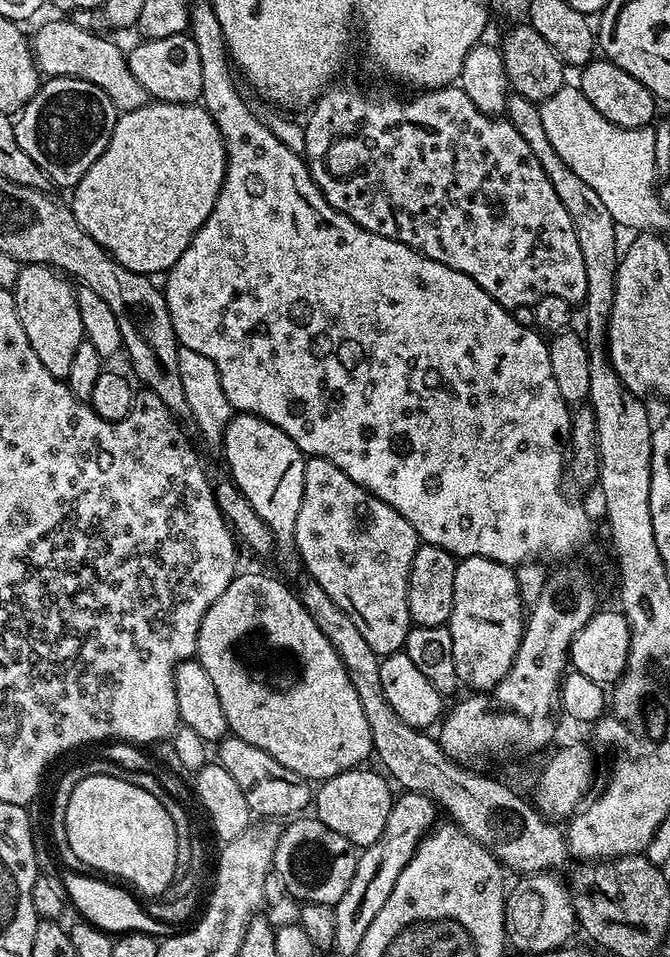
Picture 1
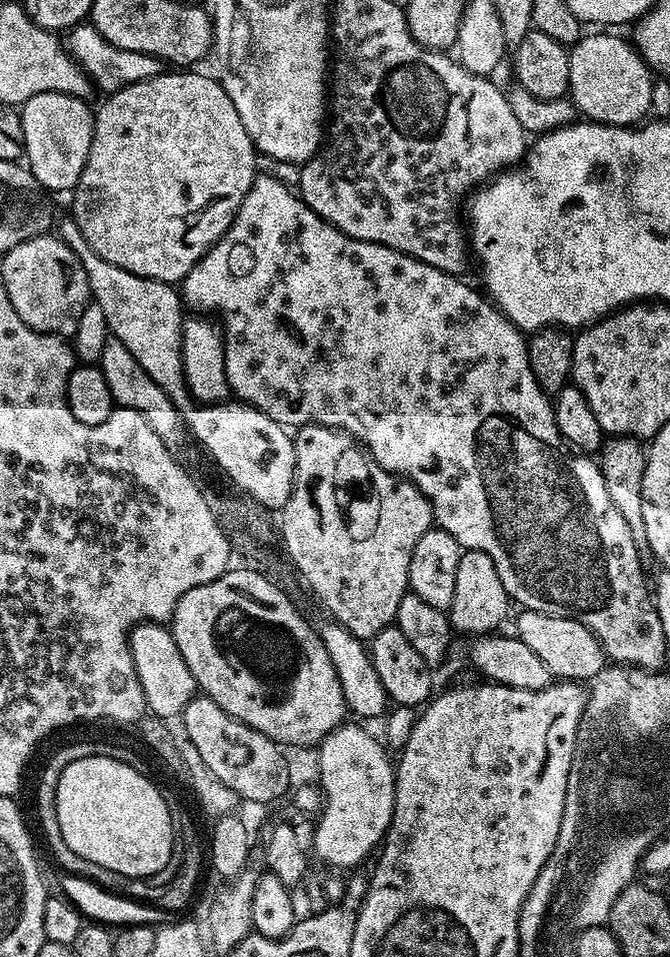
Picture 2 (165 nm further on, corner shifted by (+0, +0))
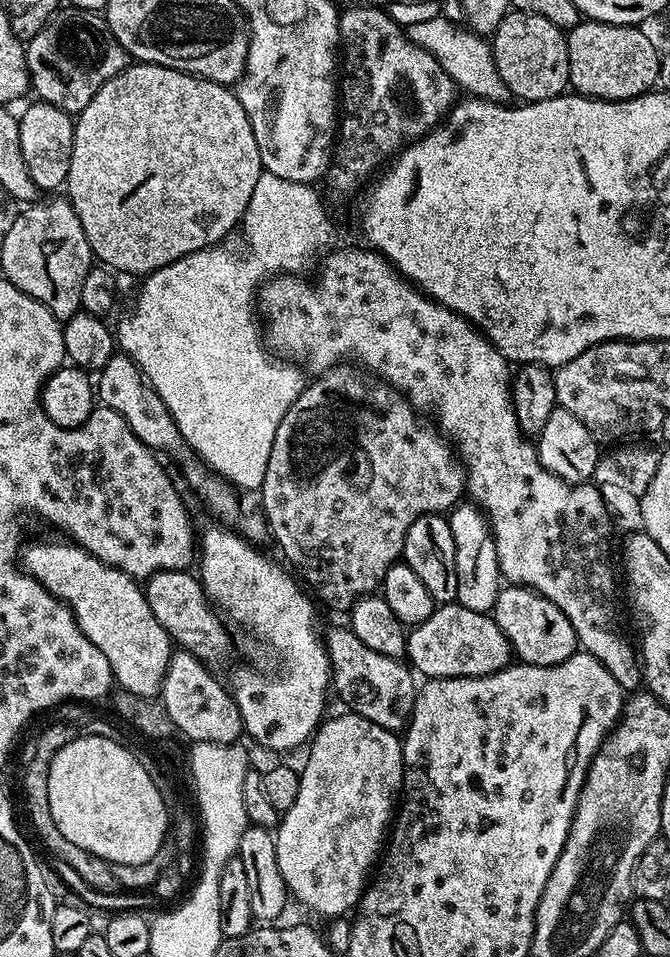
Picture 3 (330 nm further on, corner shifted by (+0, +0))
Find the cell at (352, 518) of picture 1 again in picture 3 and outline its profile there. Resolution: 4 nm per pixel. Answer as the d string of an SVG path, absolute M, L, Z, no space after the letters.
M337 366L328 369L327 372L319 373L313 379L316 381L313 384L311 381L305 387L304 393L297 398L294 406L290 406L290 410L286 410L282 422L278 422L278 434L274 434L270 462L266 462L266 478L258 490L258 496L264 503L262 515L268 521L271 539L273 541L276 539L277 546L284 551L283 559L295 569L299 579L311 589L315 599L321 605L324 603L329 604L332 608L348 610L357 600L375 593L383 585L386 570L390 570L390 566L401 559L406 530L410 530L410 526L419 516L444 514L461 503L466 492L466 473L463 463L454 455L449 441L435 427L432 429L427 428L424 424L419 424L416 421L417 409L413 408L401 393L383 382L377 383L377 388L371 388L370 385L364 384L362 377L356 376L355 367L352 367L353 369L344 367L348 366Z

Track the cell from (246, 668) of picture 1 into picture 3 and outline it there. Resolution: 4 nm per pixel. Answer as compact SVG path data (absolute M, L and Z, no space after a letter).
M188 570L155 572L143 585L144 596L150 602L150 610L154 610L154 618L162 622L173 645L194 654L207 665L215 666L228 652L228 632L224 629L221 613L210 603L199 579L190 573Z

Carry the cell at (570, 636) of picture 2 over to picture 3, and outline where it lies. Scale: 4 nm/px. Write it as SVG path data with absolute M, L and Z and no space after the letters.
M501 587L496 599L494 619L502 634L506 634L517 661L549 668L558 662L566 662L566 658L578 651L576 631L574 626L570 626L570 618L566 618L566 614L562 614L562 610L558 610L550 598L530 588Z

